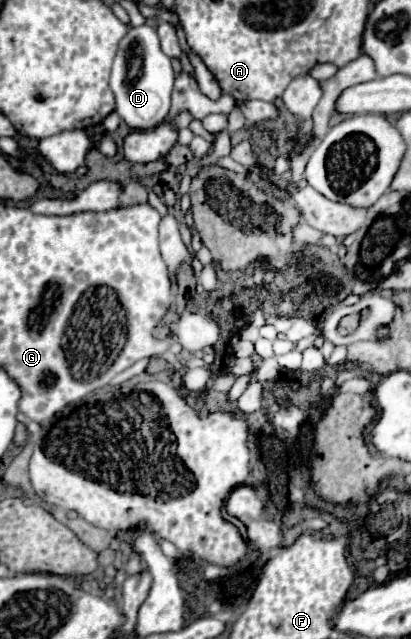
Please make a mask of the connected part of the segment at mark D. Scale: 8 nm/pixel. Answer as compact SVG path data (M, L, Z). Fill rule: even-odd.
M140 25L130 29L118 45L118 53L112 65L110 89L116 97L116 113L130 129L152 129L162 123L170 111L170 95L174 87L174 71L170 57L160 49L156 29L150 25Z

